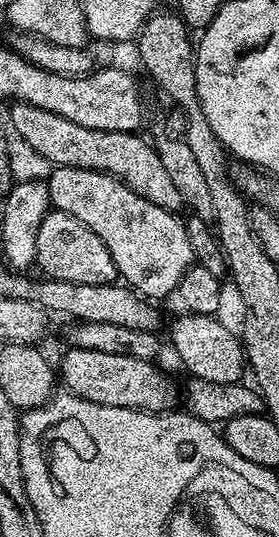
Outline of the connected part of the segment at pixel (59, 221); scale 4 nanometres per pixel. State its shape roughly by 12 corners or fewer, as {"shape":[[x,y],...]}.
{"shape":[[58,210],[37,230],[48,280],[85,286],[117,276],[89,226]]}

